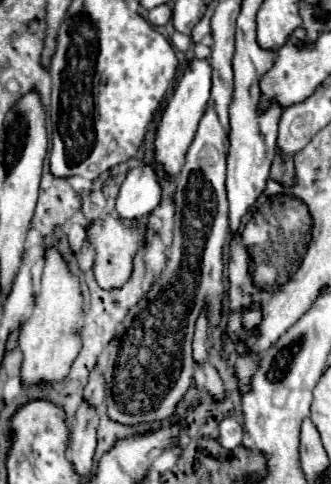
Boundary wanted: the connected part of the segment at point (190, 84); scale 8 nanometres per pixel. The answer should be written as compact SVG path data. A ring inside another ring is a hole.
M192 58L188 62L188 68L184 70L174 94L172 94L172 100L168 102L166 110L162 112L162 118L158 124L158 134L156 134L156 160L166 170L168 178L174 178L178 174L178 170L182 168L186 152L194 140L198 122L204 116L206 104L210 100L210 86L212 86L210 72L212 72L212 68L206 58L204 60Z

